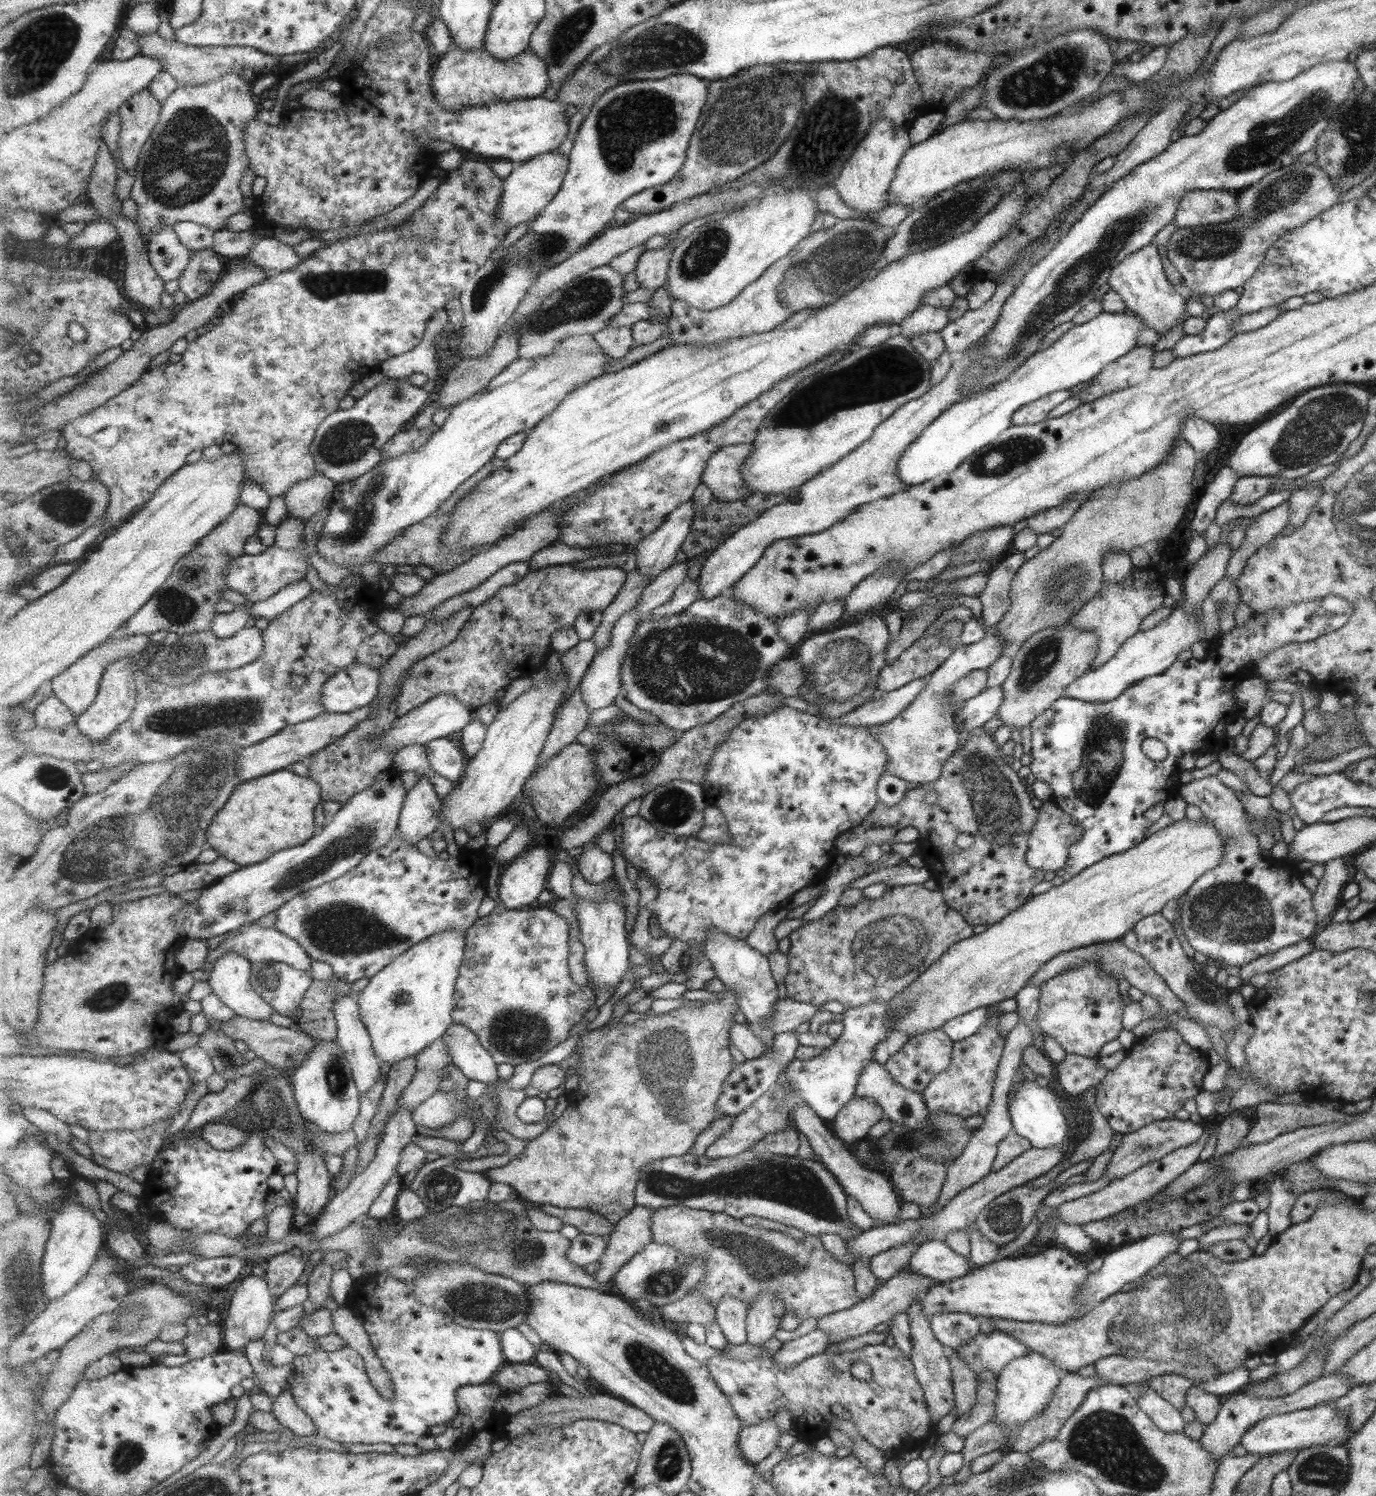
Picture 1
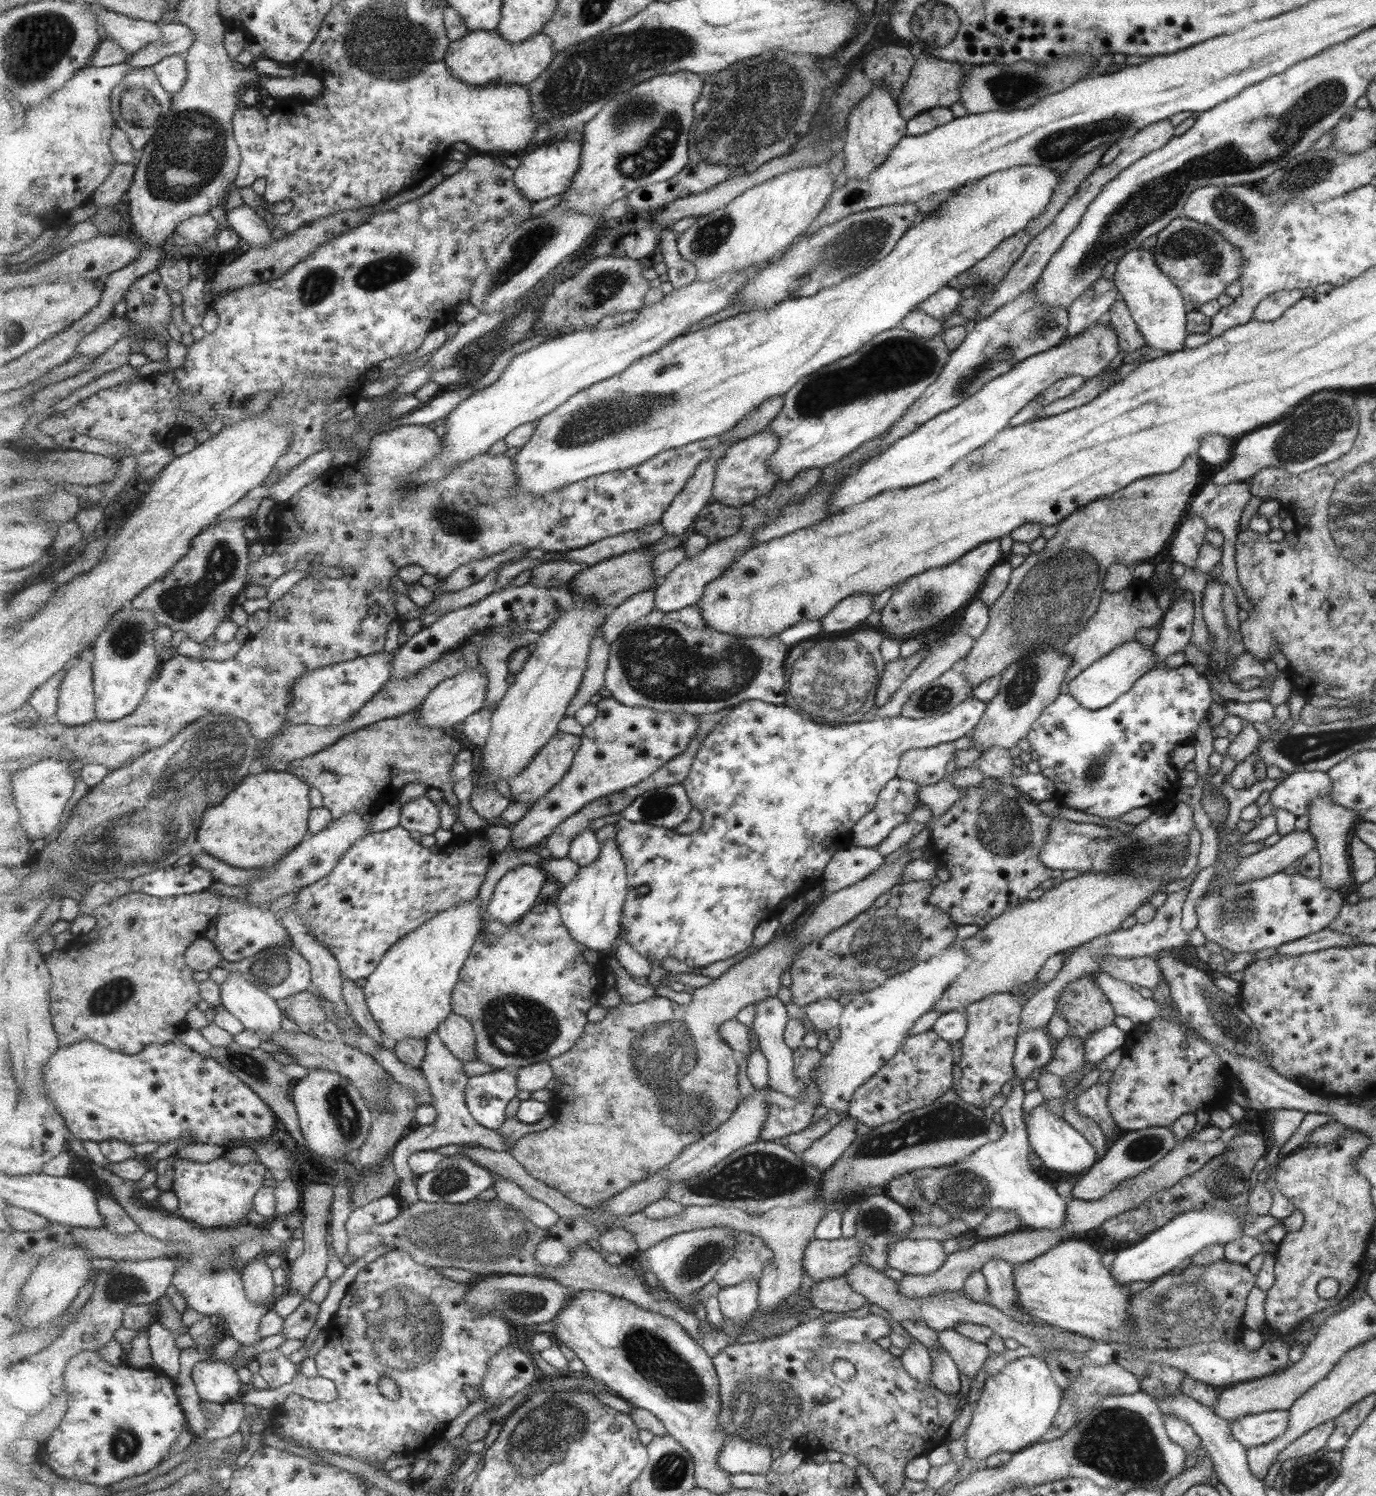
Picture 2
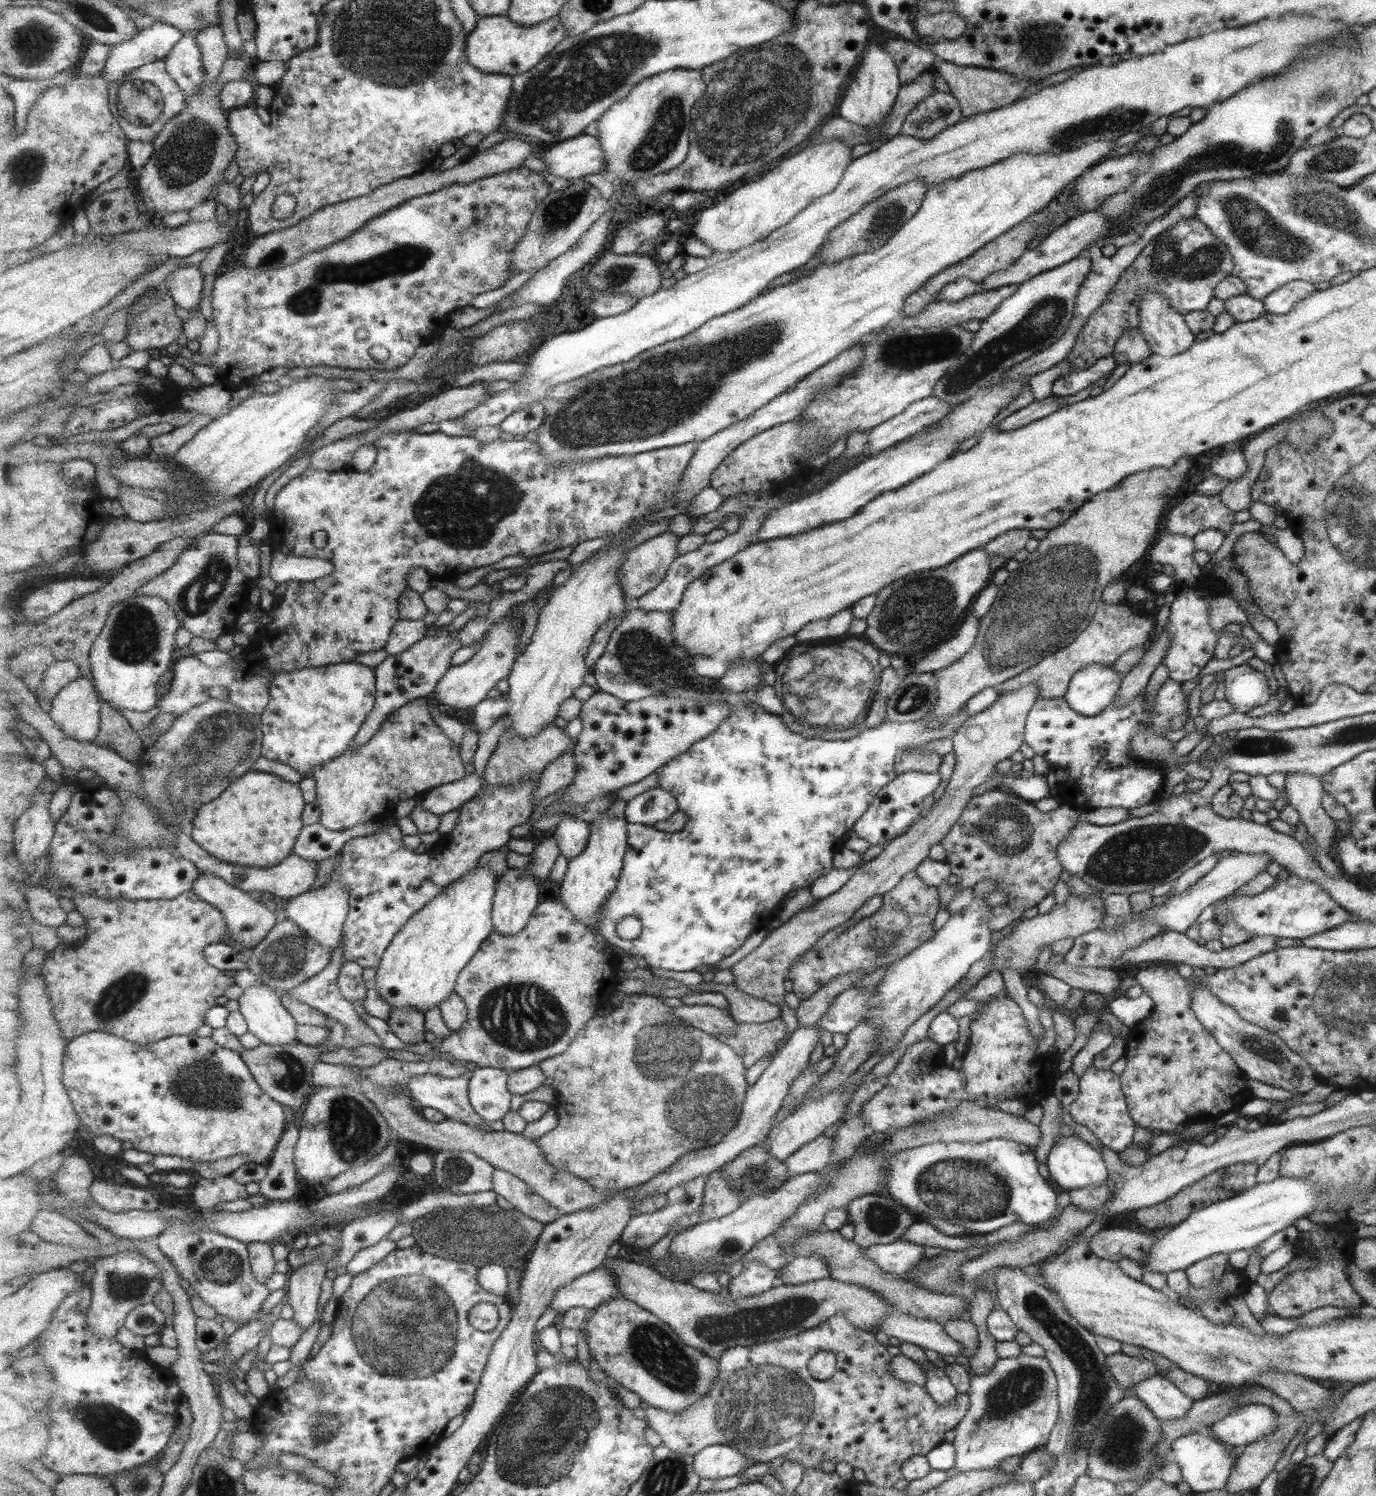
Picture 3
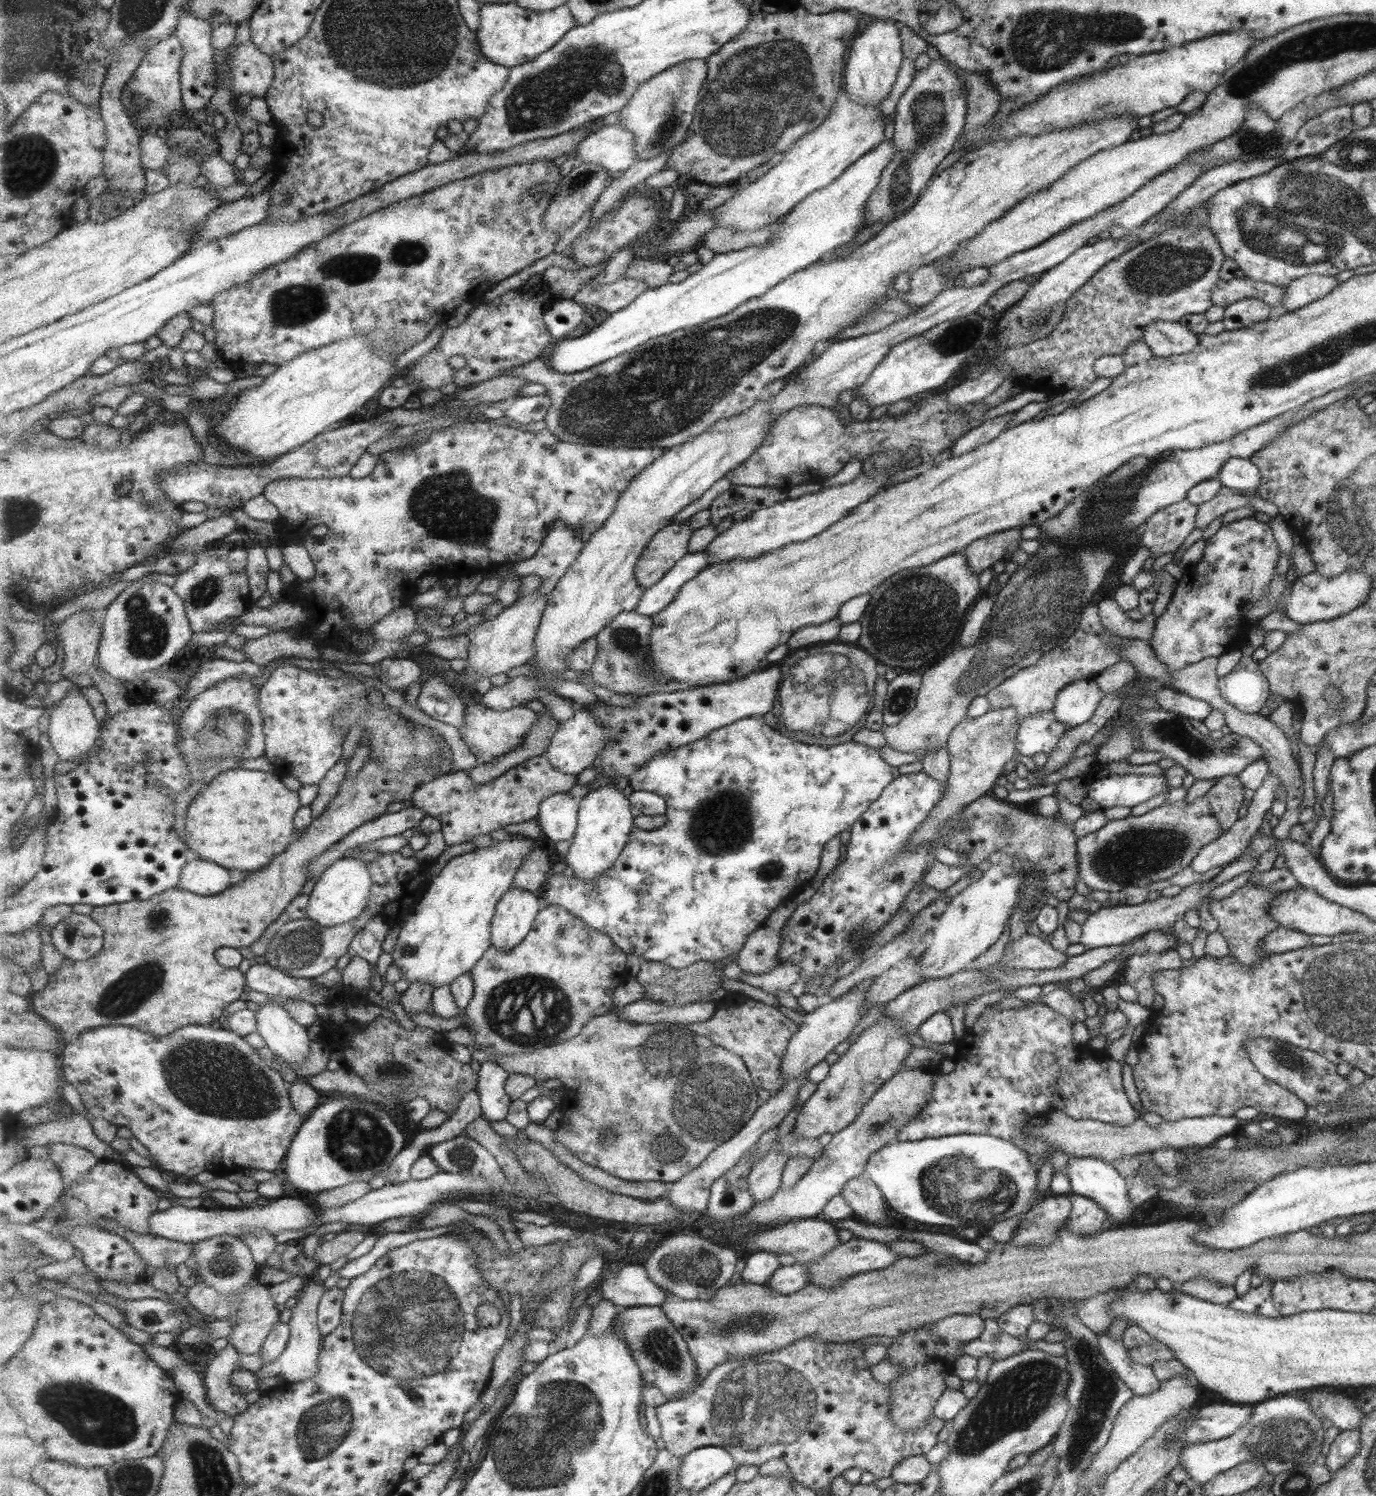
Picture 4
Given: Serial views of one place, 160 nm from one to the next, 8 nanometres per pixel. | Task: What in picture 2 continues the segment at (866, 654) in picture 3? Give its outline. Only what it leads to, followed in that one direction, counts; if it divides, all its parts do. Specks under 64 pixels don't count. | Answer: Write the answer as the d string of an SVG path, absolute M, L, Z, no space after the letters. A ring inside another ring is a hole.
M866 628L853 632L849 638L853 640L823 640L811 648L809 640L802 641L790 649L786 662L786 677L788 678L787 692L789 698L786 704L795 710L801 710L813 722L825 723L828 726L845 726L846 723L869 720L876 706L877 687L880 685L881 672L886 664L880 656L879 646L884 635L876 628Z

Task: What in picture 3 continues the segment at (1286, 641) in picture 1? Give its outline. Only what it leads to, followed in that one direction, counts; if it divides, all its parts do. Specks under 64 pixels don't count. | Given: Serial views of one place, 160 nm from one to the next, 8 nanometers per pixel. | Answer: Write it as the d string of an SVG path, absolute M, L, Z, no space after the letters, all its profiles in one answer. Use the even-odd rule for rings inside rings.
M1168 678L1155 690L1150 709L1146 709L1144 705L1142 691L1131 700L1125 701L1125 704L1111 703L1107 705L1100 714L1093 717L1077 714L1077 711L1068 705L1064 697L1040 698L1032 706L1032 709L1028 710L1028 719L1024 725L1024 742L1032 748L1034 754L1043 756L1051 768L1065 768L1067 770L1067 779L1055 786L1061 804L1074 807L1080 812L1107 807L1137 808L1143 804L1153 803L1155 794L1163 788L1163 773L1155 774L1153 762L1144 763L1135 760L1130 755L1128 751L1130 739L1133 737L1133 733L1137 733L1143 725L1151 725L1151 733L1157 737L1174 737L1170 734L1167 725L1173 717L1189 716L1187 697L1188 694L1181 691L1181 683Z

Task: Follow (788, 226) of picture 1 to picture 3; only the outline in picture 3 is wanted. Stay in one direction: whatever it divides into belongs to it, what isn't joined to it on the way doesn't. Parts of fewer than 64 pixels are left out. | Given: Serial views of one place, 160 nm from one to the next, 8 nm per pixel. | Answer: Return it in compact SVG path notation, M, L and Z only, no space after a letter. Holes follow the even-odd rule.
M833 139L791 153L759 180L740 186L724 200L706 205L692 229L692 237L705 243L713 253L723 254L737 253L769 238L775 230L789 225L810 202L836 188L851 162L850 151L841 139Z

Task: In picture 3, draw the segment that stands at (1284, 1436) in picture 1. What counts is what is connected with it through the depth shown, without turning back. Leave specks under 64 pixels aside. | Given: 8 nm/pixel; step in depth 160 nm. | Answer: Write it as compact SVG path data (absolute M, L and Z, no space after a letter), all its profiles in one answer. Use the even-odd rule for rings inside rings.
M1249 1404L1209 1425L1209 1436L1225 1445L1242 1449L1250 1442L1267 1436L1277 1424L1280 1424L1280 1416L1268 1406Z

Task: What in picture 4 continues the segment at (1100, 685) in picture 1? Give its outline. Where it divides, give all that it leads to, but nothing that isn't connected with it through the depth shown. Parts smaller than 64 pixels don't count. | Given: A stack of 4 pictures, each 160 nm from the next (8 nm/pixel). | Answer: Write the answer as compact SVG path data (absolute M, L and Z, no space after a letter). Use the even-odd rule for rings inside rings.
M1094 678L1075 679L1056 694L1051 707L1053 718L1068 728L1087 723L1093 715L1104 692Z

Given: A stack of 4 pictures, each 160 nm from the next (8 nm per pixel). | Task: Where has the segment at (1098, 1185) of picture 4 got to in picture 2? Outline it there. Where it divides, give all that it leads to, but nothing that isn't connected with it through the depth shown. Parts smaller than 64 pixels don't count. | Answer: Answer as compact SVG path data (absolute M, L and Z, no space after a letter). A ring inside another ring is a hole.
M1041 1103L1035 1106L1029 1116L1025 1116L1025 1127L1028 1128L1029 1140L1033 1152L1042 1162L1043 1170L1054 1170L1074 1174L1074 1178L1081 1178L1098 1160L1096 1150L1085 1140L1079 1131L1075 1131L1062 1117L1054 1115L1047 1106Z

